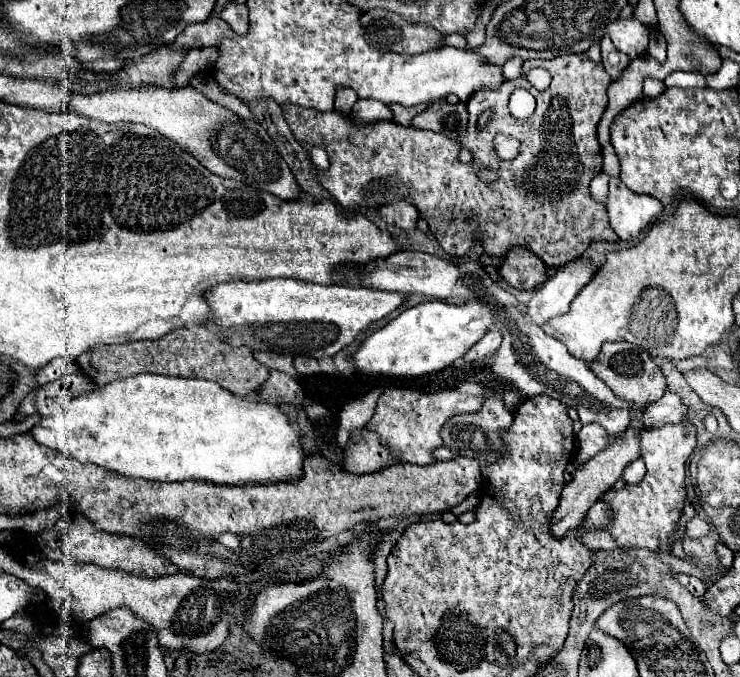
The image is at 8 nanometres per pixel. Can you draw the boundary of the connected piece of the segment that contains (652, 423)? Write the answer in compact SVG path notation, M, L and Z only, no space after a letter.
M665 392L663 398L651 402L643 410L645 428L659 428L665 424L685 424L687 422L687 406L683 404L681 396L675 392Z

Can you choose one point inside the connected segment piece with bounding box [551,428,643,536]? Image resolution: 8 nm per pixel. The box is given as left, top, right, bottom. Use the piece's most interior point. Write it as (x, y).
(598, 474)

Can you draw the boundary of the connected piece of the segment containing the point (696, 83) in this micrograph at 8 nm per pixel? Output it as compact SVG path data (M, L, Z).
M673 72L667 76L665 84L669 88L677 86L683 90L693 90L693 88L705 88L707 86L705 77L701 74L687 74L687 72Z

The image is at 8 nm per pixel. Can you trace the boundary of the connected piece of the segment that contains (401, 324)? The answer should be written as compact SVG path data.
M423 302L419 306L407 308L395 320L365 338L359 350L351 356L351 362L361 372L373 372L377 376L397 376L397 378L419 378L431 372L441 372L453 366L467 348L493 324L495 306L485 306L483 302L467 302L463 306L451 306L447 302Z

